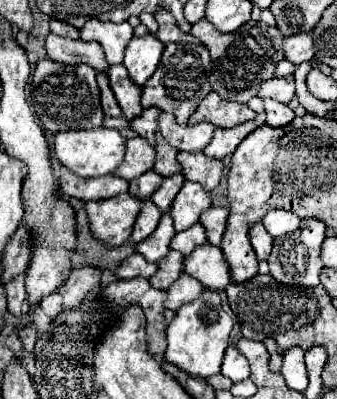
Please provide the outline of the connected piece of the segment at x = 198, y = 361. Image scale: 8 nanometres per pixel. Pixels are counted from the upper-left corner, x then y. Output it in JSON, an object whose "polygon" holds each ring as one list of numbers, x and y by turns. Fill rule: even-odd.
{"polygon":[[215,290,205,292,197,300,181,306,173,318,173,322,167,326,167,350,165,360,173,364,175,368,181,368,183,372,189,372,191,376,209,378,221,372,223,354,229,346,229,332,233,328,231,316,223,310,221,298]]}

